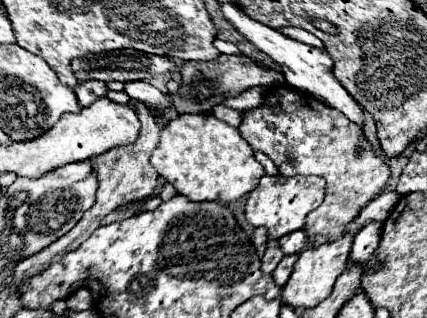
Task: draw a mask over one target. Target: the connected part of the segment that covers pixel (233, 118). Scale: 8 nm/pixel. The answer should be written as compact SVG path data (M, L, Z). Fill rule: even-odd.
M212 108L212 116L216 116L218 120L230 124L232 128L238 128L242 122L242 110L234 110L234 108Z

